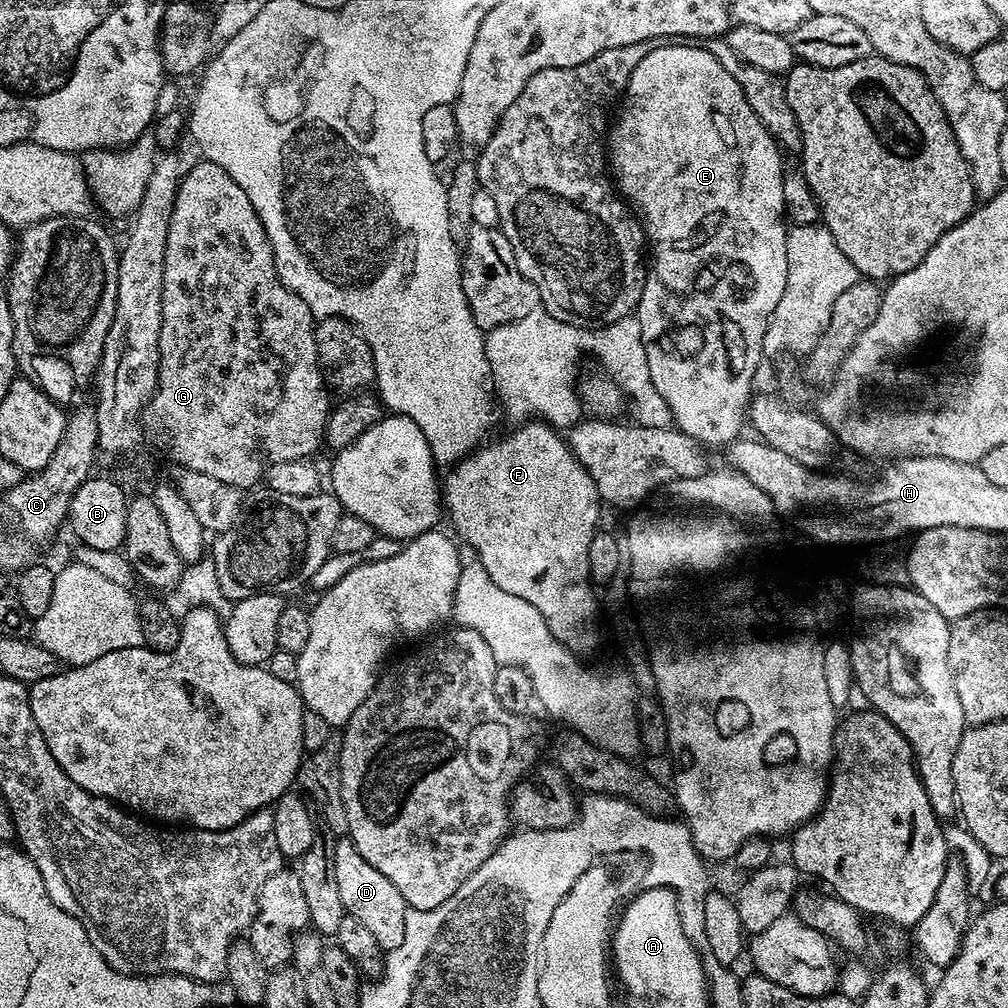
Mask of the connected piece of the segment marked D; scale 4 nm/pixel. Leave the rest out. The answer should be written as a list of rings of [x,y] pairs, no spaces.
[[[340,838],[335,841],[336,848],[331,849],[334,858],[334,875],[338,882],[338,891],[342,898],[342,906],[347,915],[358,918],[362,926],[367,926],[378,946],[385,953],[392,952],[398,946],[402,946],[402,938],[406,938],[406,914],[410,911],[408,904],[398,894],[398,886],[385,878],[354,846],[354,842],[347,838]]]

